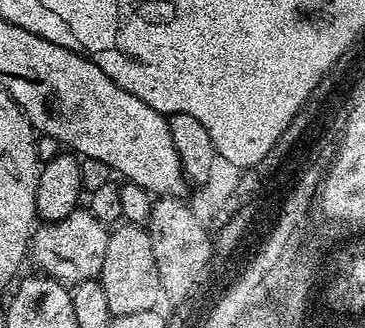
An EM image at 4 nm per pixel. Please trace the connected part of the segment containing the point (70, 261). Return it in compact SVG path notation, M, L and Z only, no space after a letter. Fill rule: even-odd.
M76 210L68 214L68 218L62 218L60 222L51 224L43 223L41 227L33 233L32 243L28 249L29 255L34 256L34 264L39 273L44 276L51 276L59 283L73 286L82 280L92 280L102 275L104 266L104 250L108 250L108 238L110 232L107 225L101 224L98 219L88 210Z

